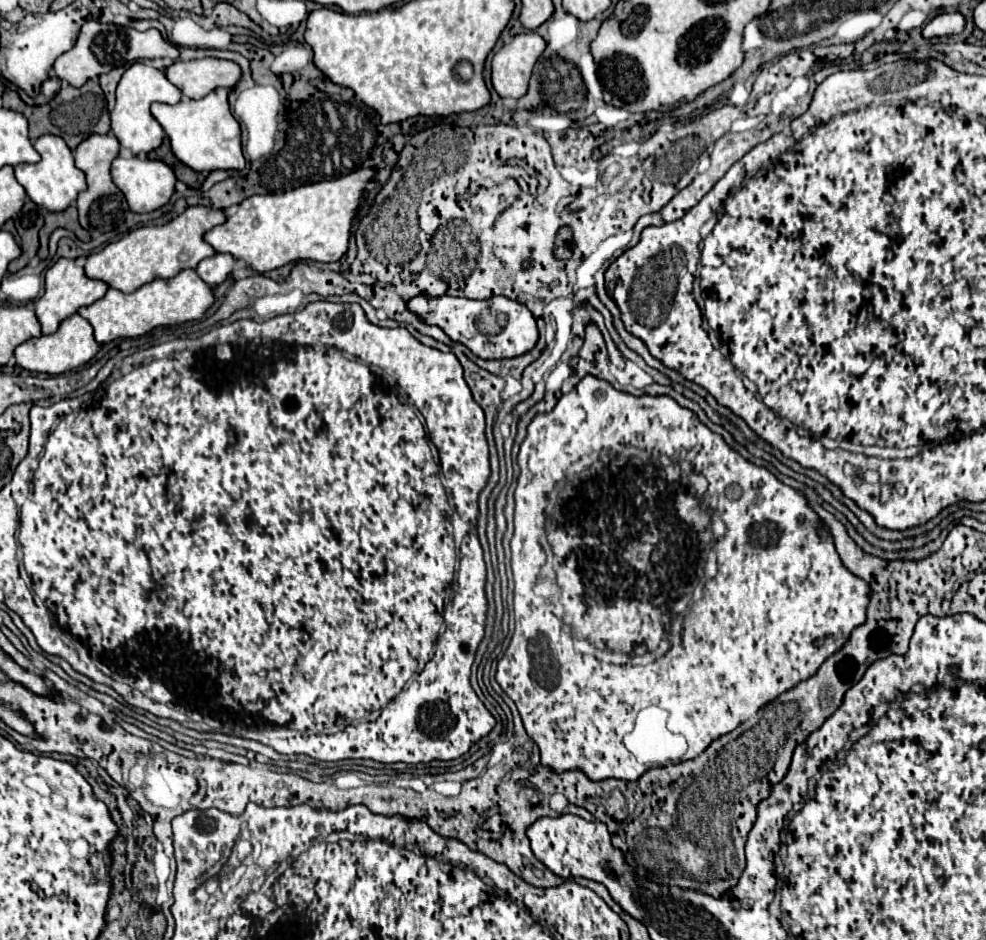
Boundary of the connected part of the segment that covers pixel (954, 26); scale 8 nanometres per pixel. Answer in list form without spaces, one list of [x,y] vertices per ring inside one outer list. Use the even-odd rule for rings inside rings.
[[[940,13],[924,27],[922,35],[924,39],[932,39],[932,37],[956,35],[962,29],[964,29],[964,17],[960,13]]]

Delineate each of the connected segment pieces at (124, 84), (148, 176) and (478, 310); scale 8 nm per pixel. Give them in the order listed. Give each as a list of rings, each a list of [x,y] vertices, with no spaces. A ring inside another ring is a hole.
[[[134,63],[120,79],[118,89],[116,89],[116,107],[110,113],[110,121],[112,121],[112,131],[116,135],[116,139],[120,141],[120,145],[124,149],[128,149],[132,155],[138,153],[150,153],[152,149],[160,147],[162,139],[164,139],[164,129],[162,125],[150,115],[150,105],[154,101],[160,103],[178,103],[182,99],[180,89],[176,89],[176,85],[172,85],[168,81],[168,77],[158,71],[152,65],[144,65],[144,63]]]
[[[118,155],[112,161],[112,179],[116,187],[124,193],[128,207],[134,213],[150,213],[150,211],[164,207],[170,201],[174,193],[174,185],[176,185],[176,175],[172,167],[168,167],[166,163],[152,161],[152,159],[140,159],[140,157],[122,157],[122,155]]]
[[[420,293],[406,301],[406,309],[418,315],[426,325],[440,327],[452,341],[466,345],[480,359],[508,359],[528,353],[538,341],[538,325],[534,315],[508,297],[492,297],[486,301],[462,297],[430,297]]]

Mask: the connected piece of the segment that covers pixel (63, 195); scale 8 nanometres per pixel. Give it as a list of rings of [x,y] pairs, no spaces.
[[[42,135],[34,143],[36,151],[40,153],[42,161],[40,163],[20,163],[14,167],[18,183],[26,189],[28,197],[38,205],[48,211],[64,211],[72,201],[76,201],[78,193],[86,189],[86,179],[84,173],[74,165],[74,153],[66,145],[62,137],[56,135]]]

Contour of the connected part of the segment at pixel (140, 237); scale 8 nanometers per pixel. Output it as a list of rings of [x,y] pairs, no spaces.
[[[188,207],[182,215],[172,219],[166,225],[140,227],[124,235],[122,239],[106,245],[102,251],[90,253],[86,259],[86,275],[90,279],[106,281],[110,287],[122,293],[134,293],[146,283],[154,279],[170,279],[184,269],[194,269],[202,259],[216,255],[212,245],[204,241],[204,233],[222,225],[226,221],[226,213],[222,209],[212,207]]]

